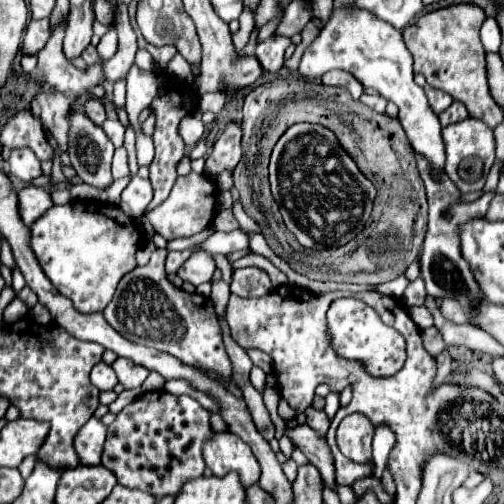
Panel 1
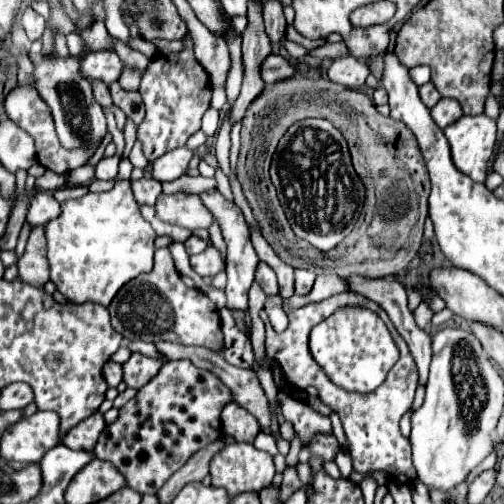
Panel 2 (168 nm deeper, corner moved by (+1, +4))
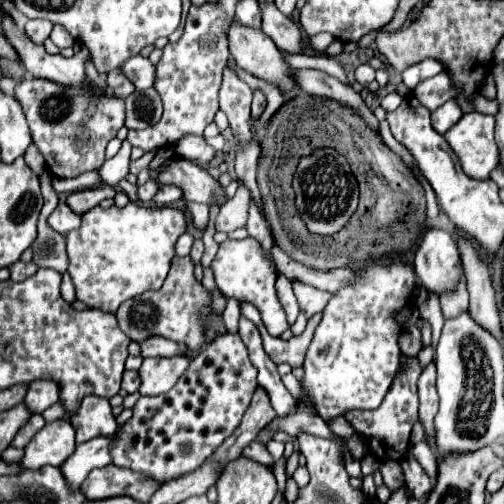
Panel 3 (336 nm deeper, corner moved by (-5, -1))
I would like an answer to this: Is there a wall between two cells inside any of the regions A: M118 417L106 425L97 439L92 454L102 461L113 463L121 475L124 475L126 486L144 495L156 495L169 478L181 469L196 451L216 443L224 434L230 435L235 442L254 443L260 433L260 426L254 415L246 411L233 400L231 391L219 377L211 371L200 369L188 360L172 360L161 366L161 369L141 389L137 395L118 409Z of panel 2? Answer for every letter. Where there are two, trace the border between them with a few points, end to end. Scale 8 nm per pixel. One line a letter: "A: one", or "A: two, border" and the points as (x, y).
A: two, border (233, 401), (228, 402), (220, 410), (219, 420), (223, 432)

